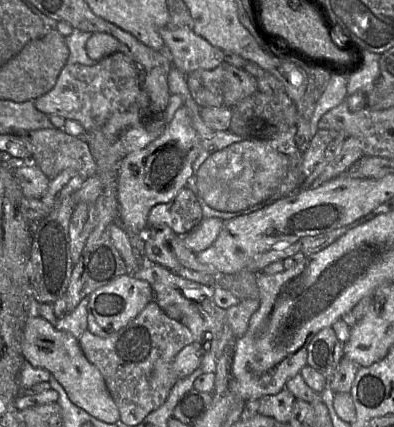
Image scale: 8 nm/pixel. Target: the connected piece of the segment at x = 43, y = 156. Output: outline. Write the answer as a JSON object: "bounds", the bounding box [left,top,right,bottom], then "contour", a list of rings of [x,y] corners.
{"bounds":[17,127,97,180],"contour":[[[55,127],[17,133],[31,145],[31,163],[50,180],[70,169],[85,180],[97,174],[97,166],[83,137],[68,135]]]}

